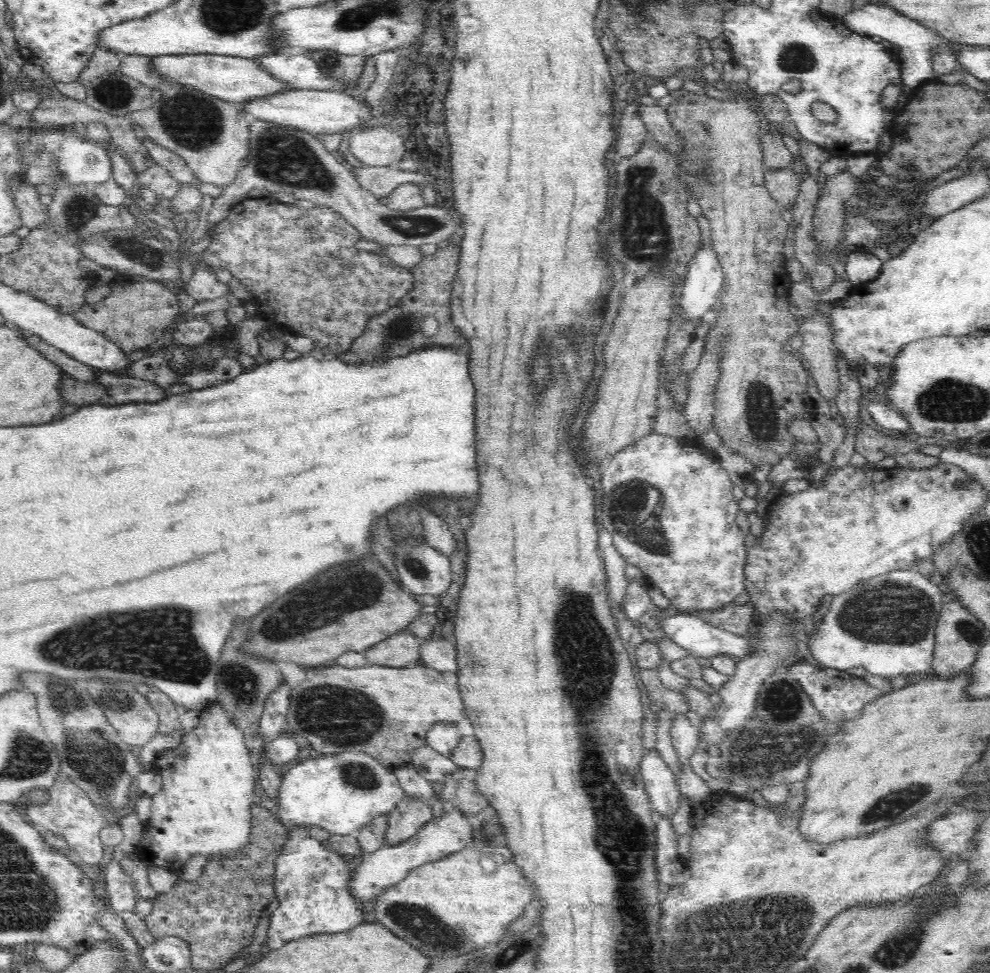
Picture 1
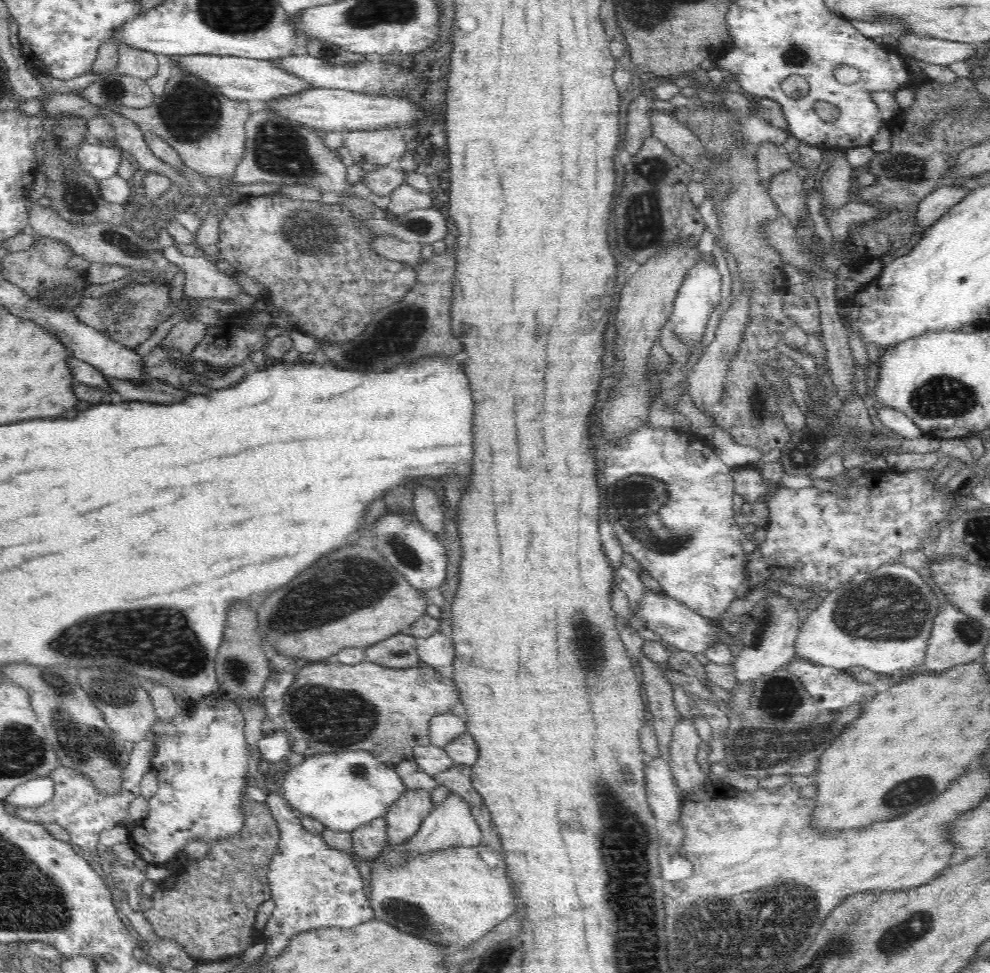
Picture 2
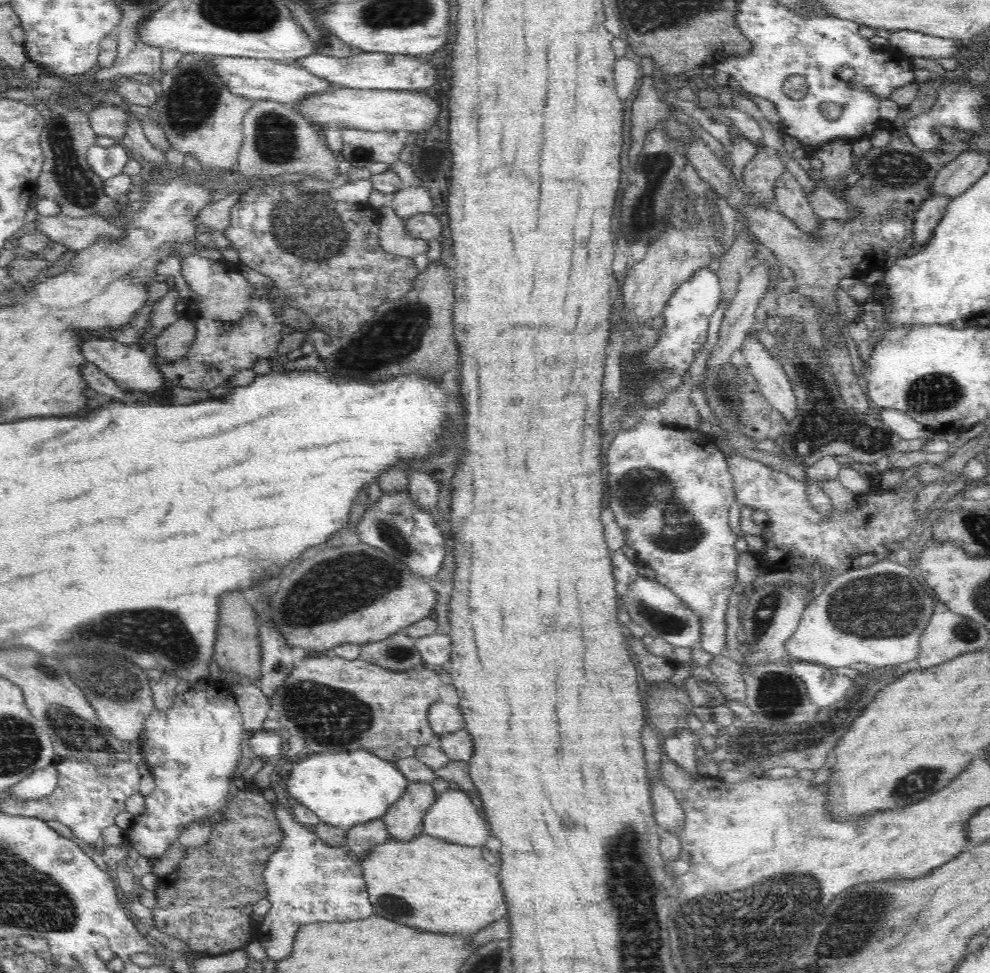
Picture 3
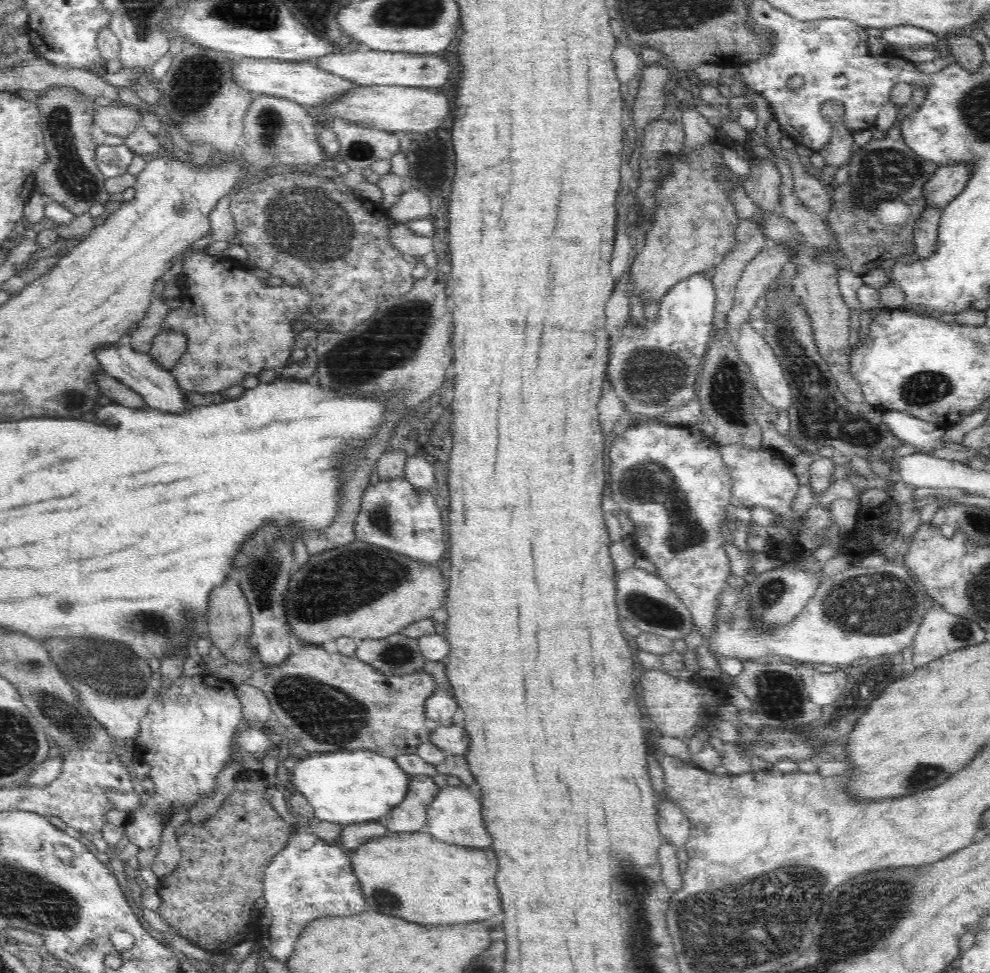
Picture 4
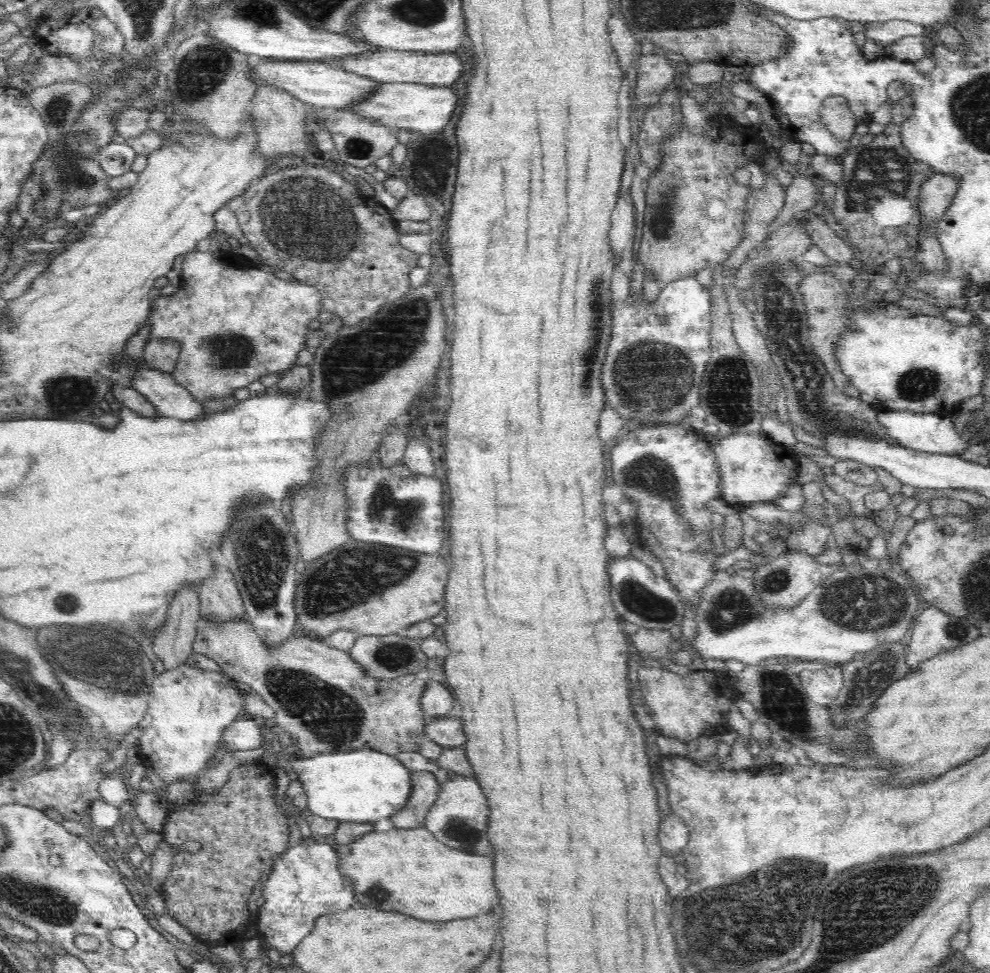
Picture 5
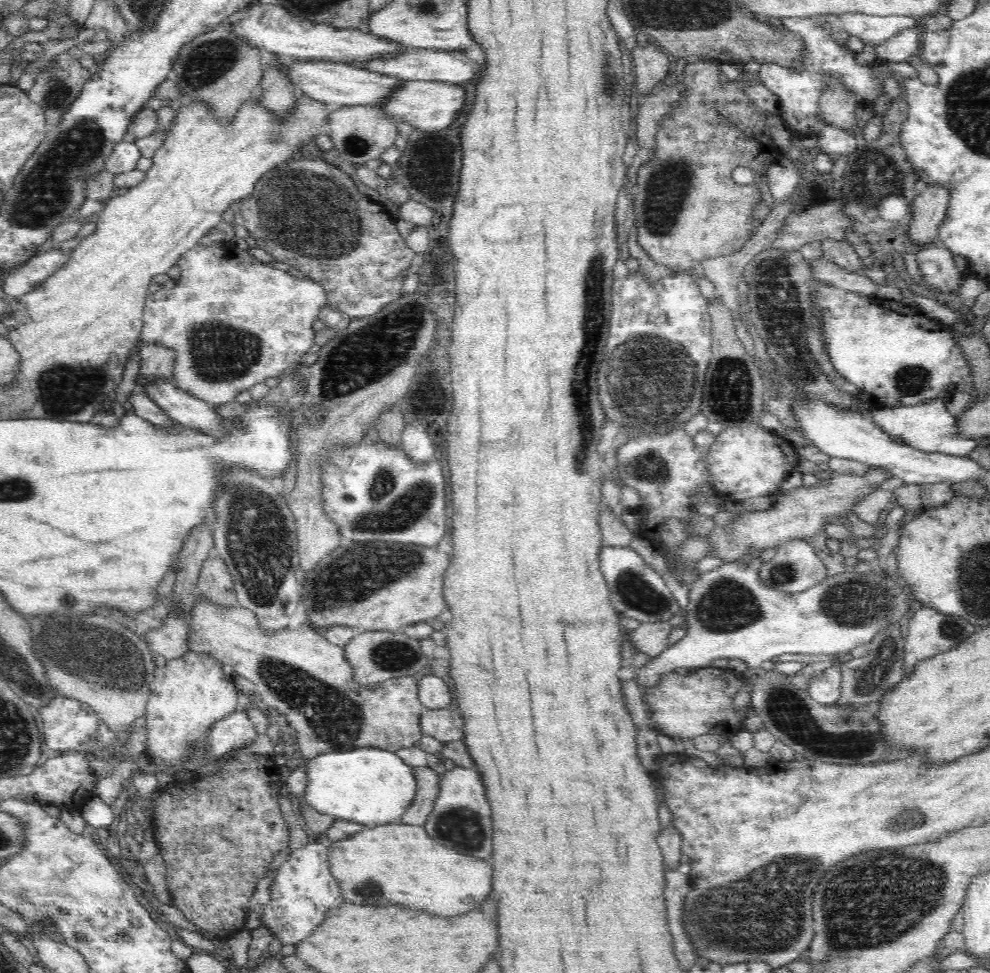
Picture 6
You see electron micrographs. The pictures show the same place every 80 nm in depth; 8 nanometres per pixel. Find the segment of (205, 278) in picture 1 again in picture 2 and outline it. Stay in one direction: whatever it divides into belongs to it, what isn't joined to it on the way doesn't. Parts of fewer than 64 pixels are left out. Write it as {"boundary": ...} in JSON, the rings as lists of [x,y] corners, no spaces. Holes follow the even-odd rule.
{"boundary":[[[178,247],[163,248],[164,256],[186,273],[184,295],[195,299],[212,299],[234,303],[231,297],[244,290],[234,282],[233,275],[224,275],[215,262],[204,257],[186,256]]]}

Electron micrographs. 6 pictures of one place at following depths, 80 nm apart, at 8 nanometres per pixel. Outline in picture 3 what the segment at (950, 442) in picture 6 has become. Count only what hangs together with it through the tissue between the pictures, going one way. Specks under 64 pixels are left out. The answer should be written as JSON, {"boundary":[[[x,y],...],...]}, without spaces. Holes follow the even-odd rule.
{"boundary":[[[883,408],[880,411],[883,421],[902,439],[916,440],[916,438],[922,438],[923,440],[930,440],[939,435],[939,433],[910,418],[905,411],[893,408]]]}

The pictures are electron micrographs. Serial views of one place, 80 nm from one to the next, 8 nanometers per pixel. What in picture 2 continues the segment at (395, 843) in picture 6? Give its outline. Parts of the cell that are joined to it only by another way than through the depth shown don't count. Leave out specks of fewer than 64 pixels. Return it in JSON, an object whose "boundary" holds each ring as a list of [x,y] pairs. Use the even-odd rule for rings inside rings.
{"boundary":[[[480,846],[446,848],[428,855],[417,855],[417,858],[402,862],[398,866],[391,866],[380,858],[372,860],[369,903],[375,919],[394,924],[394,928],[398,928],[400,932],[410,932],[412,936],[430,940],[444,948],[456,944],[452,948],[462,949],[474,940],[480,940],[482,936],[492,932],[490,928],[498,926],[520,908],[520,900],[516,898],[514,882],[506,872],[506,864],[502,862],[496,868],[488,868],[484,861],[480,860],[480,849]]]}

